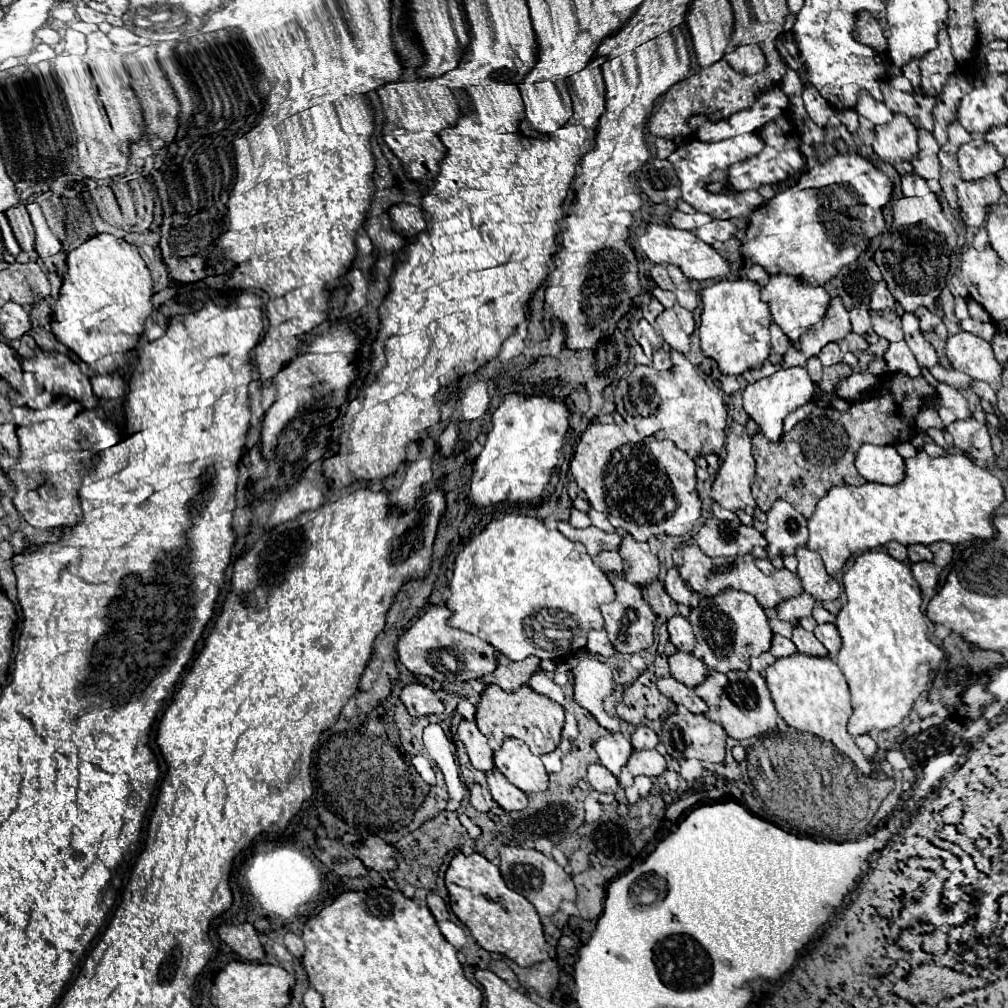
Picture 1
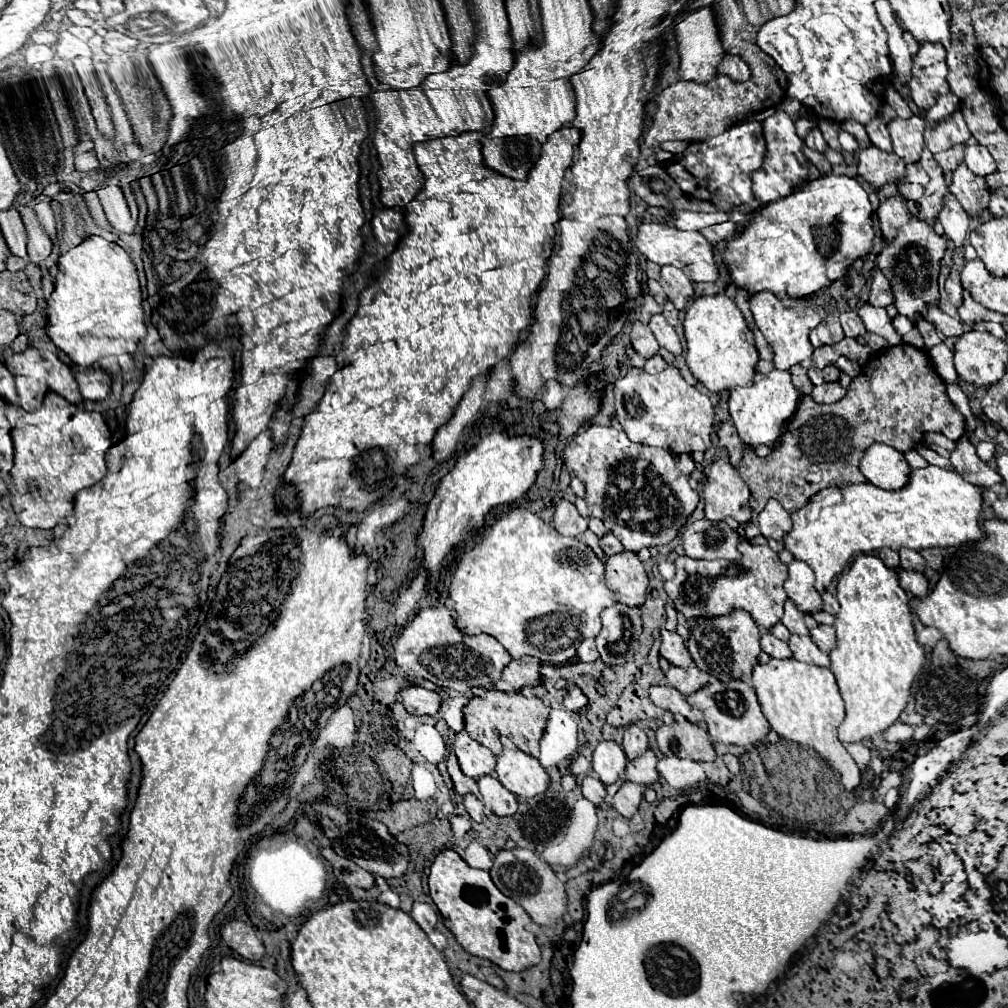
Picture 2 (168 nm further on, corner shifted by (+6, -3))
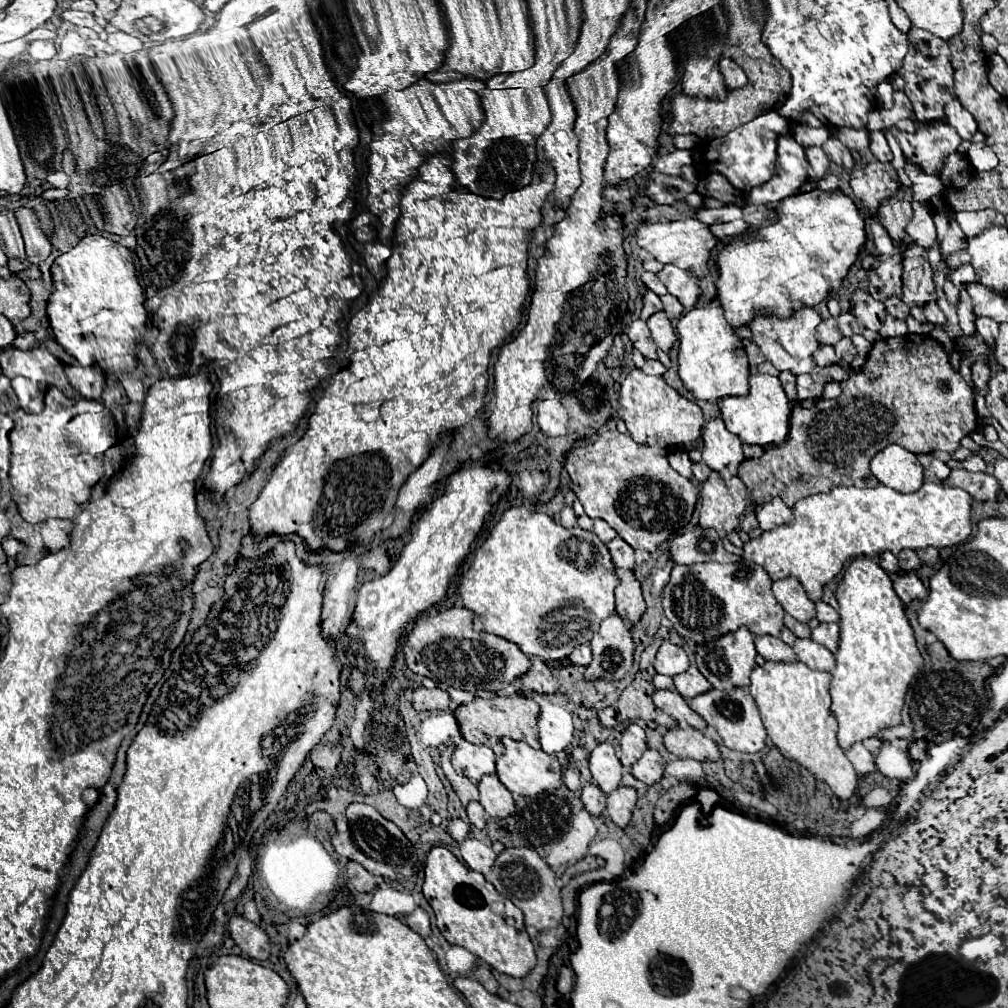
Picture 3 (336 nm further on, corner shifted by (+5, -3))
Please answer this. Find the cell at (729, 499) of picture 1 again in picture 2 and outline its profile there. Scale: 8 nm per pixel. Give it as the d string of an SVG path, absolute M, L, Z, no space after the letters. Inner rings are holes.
M718 449L718 457L710 465L710 473L704 483L704 513L710 521L722 521L724 517L734 517L740 525L752 519L752 509L748 505L750 489L740 477L738 469L730 463L728 451Z

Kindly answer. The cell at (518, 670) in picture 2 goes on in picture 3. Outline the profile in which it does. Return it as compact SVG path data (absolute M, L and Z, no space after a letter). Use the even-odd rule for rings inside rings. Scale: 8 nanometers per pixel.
M533 657L533 665L531 669L521 675L519 679L513 681L515 687L519 687L523 693L555 693L557 691L557 679L553 677L551 669L539 659L539 657Z

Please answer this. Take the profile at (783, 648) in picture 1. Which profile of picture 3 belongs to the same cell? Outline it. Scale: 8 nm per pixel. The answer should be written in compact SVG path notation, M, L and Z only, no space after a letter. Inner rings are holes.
M763 635L755 639L755 649L765 661L779 661L779 663L791 663L797 659L795 651L783 643L779 637Z

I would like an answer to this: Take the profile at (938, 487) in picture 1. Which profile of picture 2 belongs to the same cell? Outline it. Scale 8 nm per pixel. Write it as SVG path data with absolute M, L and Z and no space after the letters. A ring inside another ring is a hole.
M932 465L914 469L910 481L898 491L878 489L872 483L830 487L816 493L802 509L792 513L794 529L784 537L784 547L794 559L802 559L814 569L816 589L824 593L854 555L872 553L882 547L922 551L980 541L982 529L978 517L982 513L982 491L982 487L964 481L954 469Z

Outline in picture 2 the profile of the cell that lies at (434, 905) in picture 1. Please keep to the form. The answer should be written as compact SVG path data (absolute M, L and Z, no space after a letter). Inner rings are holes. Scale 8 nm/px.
M414 903L414 907L412 907L412 919L428 933L428 931L432 931L434 927L436 927L436 921L438 921L438 915L436 915L436 911L428 905L428 903Z

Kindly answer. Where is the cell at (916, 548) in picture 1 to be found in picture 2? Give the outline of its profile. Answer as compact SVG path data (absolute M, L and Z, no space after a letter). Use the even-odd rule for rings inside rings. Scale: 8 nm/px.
M900 549L900 565L902 569L914 569L914 571L924 571L926 567L926 561L922 559L922 555L918 551L912 551L912 549Z

